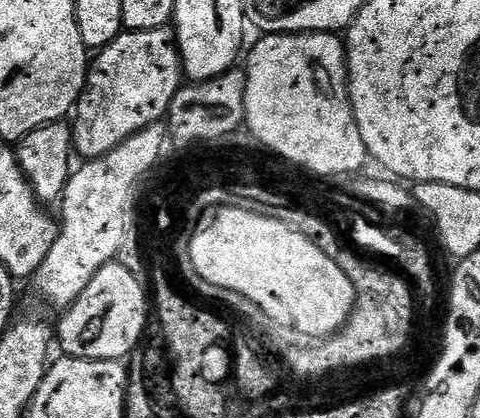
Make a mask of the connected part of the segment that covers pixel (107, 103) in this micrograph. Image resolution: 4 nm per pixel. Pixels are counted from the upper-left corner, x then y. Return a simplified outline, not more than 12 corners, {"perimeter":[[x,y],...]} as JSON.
{"perimeter":[[171,30],[121,32],[70,123],[97,159],[161,122],[183,79]]}

